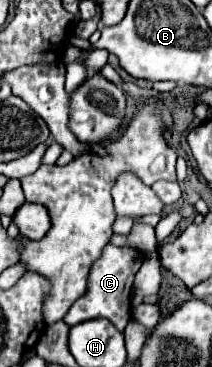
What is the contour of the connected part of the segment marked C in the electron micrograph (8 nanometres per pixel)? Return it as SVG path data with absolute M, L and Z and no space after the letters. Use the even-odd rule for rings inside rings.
M109 243L103 249L101 257L91 265L85 295L81 295L71 305L71 309L67 311L63 321L69 327L73 327L73 325L89 321L89 319L105 317L123 333L127 323L131 321L131 283L133 283L133 275L139 271L141 263L143 263L143 255L139 251L135 251L131 247L117 247L117 245Z

